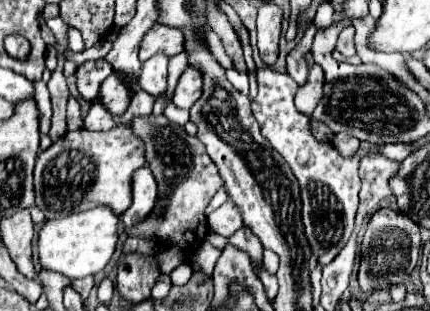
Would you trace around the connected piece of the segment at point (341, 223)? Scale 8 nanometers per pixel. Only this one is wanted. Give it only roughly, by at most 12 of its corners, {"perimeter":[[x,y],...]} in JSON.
{"perimeter":[[257,69],[263,137],[299,179],[311,253],[331,263],[359,205],[359,155],[311,135],[297,83]]}

